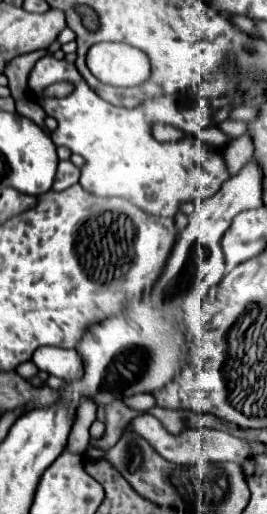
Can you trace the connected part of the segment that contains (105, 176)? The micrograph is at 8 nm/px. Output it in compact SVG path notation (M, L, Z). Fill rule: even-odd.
M53 55L40 58L34 64L34 68L28 74L28 88L36 94L36 100L44 108L44 112L58 120L58 128L52 132L52 142L56 146L68 146L74 154L84 156L86 164L82 168L80 184L90 194L120 196L120 198L130 200L132 204L136 204L138 208L142 208L148 214L174 218L176 212L180 210L180 204L198 202L198 200L204 200L204 198L216 194L216 190L220 190L220 186L230 178L230 172L224 162L224 154L214 152L216 148L210 148L206 142L202 142L198 138L198 134L202 130L206 130L214 124L214 120L212 120L214 108L210 106L210 102L206 98L202 98L194 92L184 90L178 94L164 94L164 96L148 98L144 104L138 104L136 108L112 106L110 102L96 96L94 90L90 90L90 86L84 82L84 78L80 76L80 72L76 70L76 66L72 62L68 62L66 59L56 59ZM60 80L72 82L76 86L76 90L66 98L44 98L44 88L54 82L60 82ZM154 124L168 124L168 126L174 126L174 128L186 132L188 136L190 134L192 136L172 140L172 142L158 142L152 136Z

